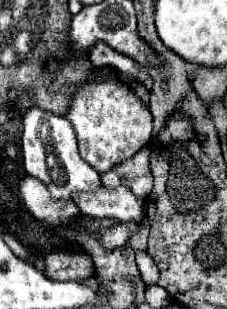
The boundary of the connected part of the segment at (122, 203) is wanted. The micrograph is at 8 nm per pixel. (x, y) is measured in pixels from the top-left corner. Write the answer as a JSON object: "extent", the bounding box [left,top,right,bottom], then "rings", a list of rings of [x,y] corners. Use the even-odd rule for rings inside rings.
{"extent":[72,186,146,222],"rings":[[[98,186],[94,192],[76,192],[72,196],[82,214],[92,218],[116,218],[122,222],[142,222],[146,208],[140,208],[140,198],[126,186]]]}

